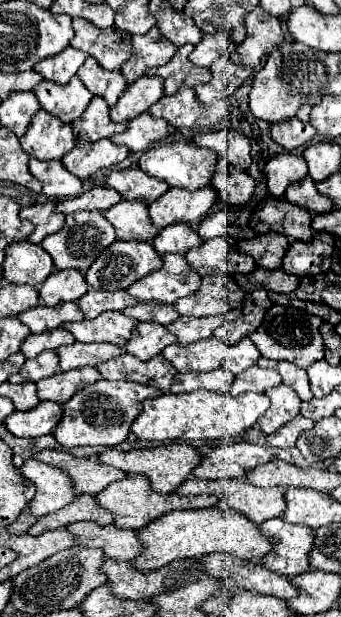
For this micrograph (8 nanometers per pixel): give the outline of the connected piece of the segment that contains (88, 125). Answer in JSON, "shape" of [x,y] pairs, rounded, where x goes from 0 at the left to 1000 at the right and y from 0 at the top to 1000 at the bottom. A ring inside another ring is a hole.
{"shape":[[[279,156],[267,162],[255,178],[238,185],[238,191],[226,191],[208,204],[214,204],[220,224],[243,227],[243,230],[284,230],[296,224],[320,224],[343,214],[372,211],[372,201],[337,201],[320,191],[314,165],[290,156]]]}

